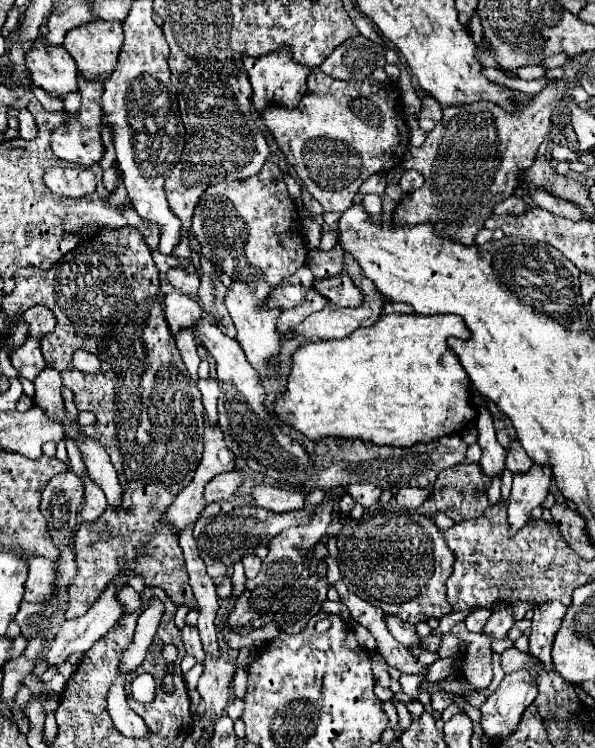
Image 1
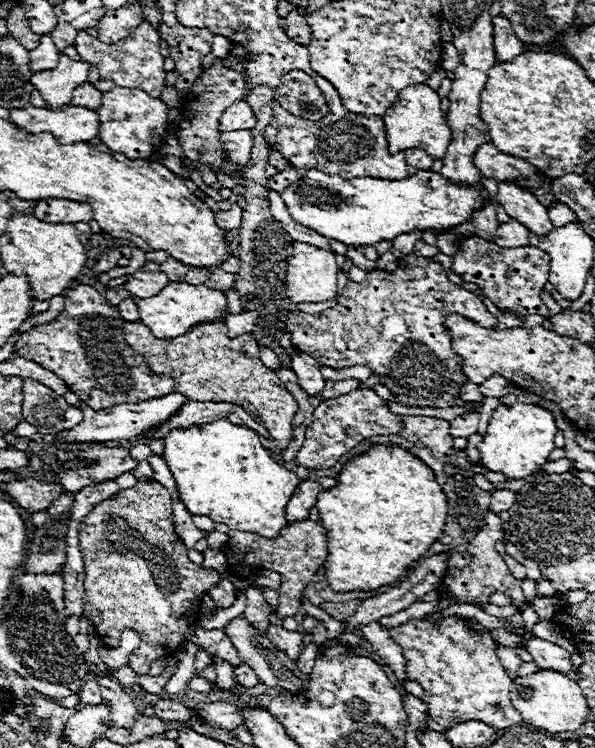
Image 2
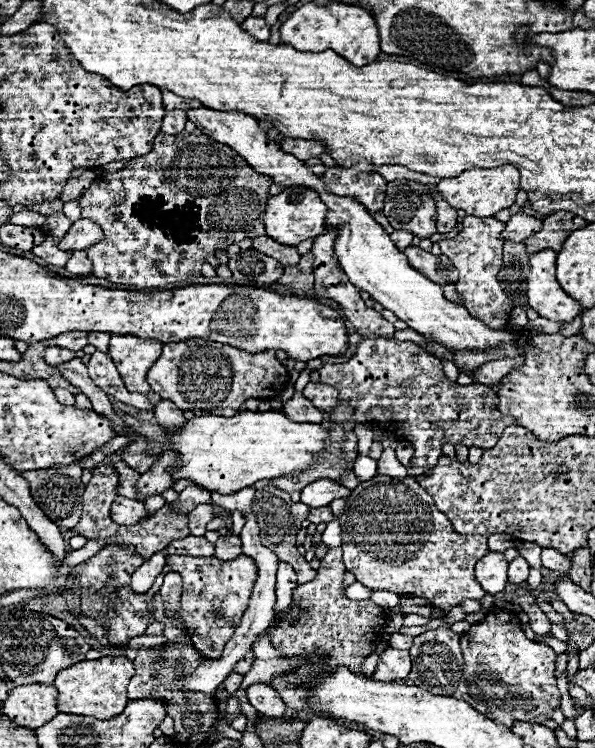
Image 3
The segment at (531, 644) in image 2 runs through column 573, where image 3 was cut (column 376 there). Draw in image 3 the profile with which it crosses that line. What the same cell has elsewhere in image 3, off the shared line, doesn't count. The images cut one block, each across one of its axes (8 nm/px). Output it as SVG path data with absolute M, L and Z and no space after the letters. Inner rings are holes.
M386 648L380 654L380 662L376 666L376 680L402 680L410 674L410 652L398 648Z

